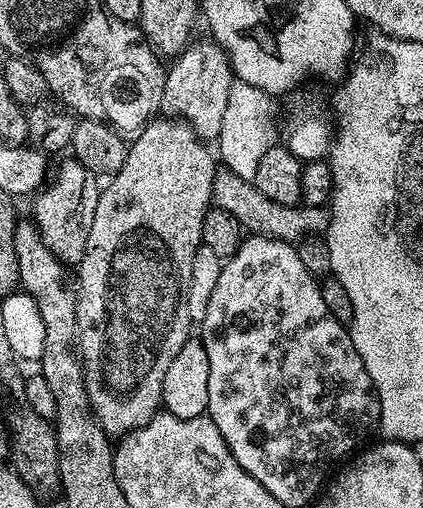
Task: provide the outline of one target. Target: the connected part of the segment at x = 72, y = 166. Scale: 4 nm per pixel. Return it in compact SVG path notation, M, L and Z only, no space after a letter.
M67 156L56 170L54 167L53 177L34 199L35 227L44 244L65 264L78 264L83 258L89 244L89 232L93 229L93 215L97 213L100 189L100 179L91 174L89 168L82 166L74 156Z

